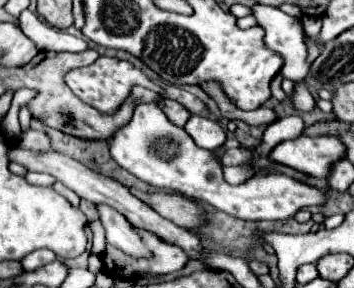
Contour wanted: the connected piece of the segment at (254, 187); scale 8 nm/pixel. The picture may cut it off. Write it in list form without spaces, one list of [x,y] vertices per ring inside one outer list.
[[[139,104],[129,126],[121,128],[111,138],[109,150],[111,158],[121,168],[149,186],[177,192],[241,220],[287,220],[303,208],[321,206],[327,202],[327,192],[323,188],[309,186],[285,174],[267,174],[263,178],[245,180],[239,186],[227,184],[223,180],[221,166],[213,160],[211,152],[195,146],[183,128],[169,124],[167,116],[161,112],[161,108],[157,108],[157,104]]]

